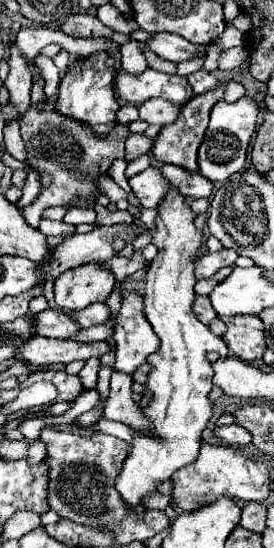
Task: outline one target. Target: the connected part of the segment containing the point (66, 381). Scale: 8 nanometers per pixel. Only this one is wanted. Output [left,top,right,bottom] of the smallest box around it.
[41,372,83,402]

